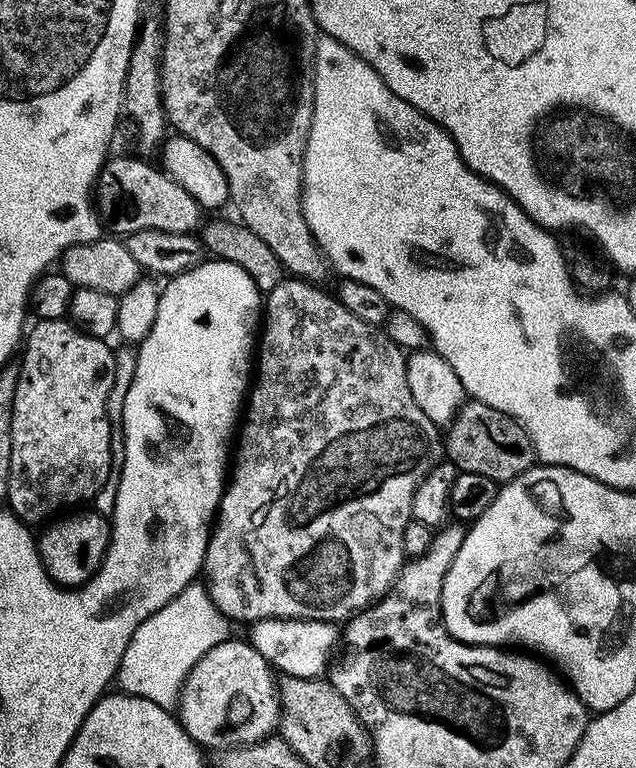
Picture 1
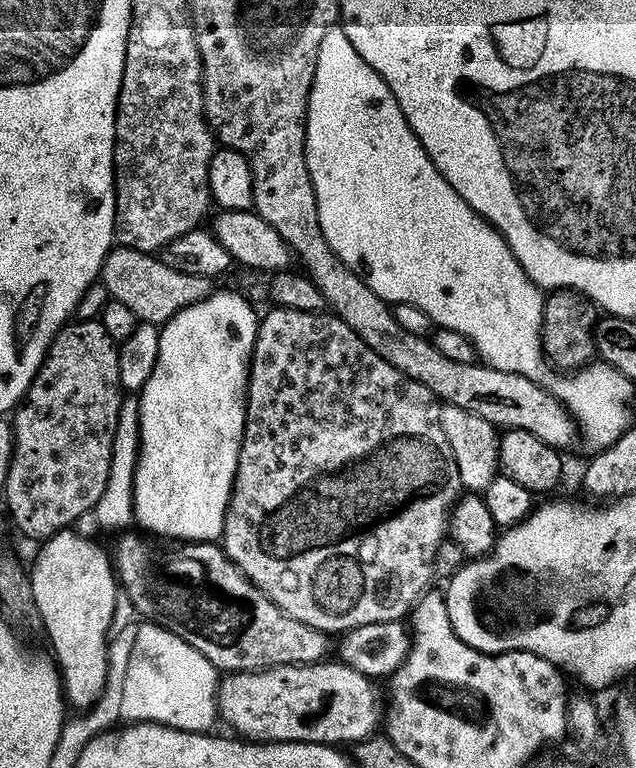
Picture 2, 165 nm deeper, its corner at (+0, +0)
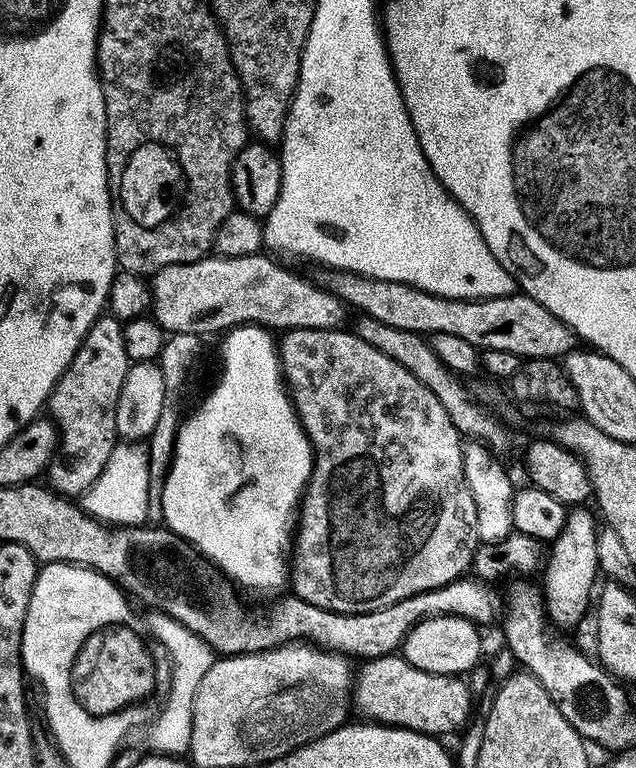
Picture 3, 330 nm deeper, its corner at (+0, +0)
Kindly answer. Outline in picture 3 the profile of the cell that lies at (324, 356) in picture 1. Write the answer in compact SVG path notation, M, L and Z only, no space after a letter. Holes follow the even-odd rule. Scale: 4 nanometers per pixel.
M343 327L326 330L290 328L281 336L284 337L278 340L280 370L284 374L288 395L296 407L300 425L312 444L313 454L312 476L308 479L308 487L300 501L294 543L290 549L291 591L322 610L362 614L370 610L382 610L382 606L394 606L394 602L402 602L402 598L429 592L461 579L471 569L472 556L478 547L478 510L474 510L474 498L470 494L470 486L466 486L462 435L446 414L445 407L434 394L430 394L430 390L426 390L426 386L422 386L422 382L418 382L418 378L414 378L414 374L410 374L410 370L406 370L406 366L382 354L382 350L374 350L370 342L362 342L362 338L358 338L351 330Z

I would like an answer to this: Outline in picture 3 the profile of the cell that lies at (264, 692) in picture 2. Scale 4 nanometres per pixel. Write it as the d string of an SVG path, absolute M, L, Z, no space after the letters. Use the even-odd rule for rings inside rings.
M400 654L367 661L361 668L354 680L352 703L365 721L445 738L451 732L459 733L473 715L474 695L467 679L418 670Z

